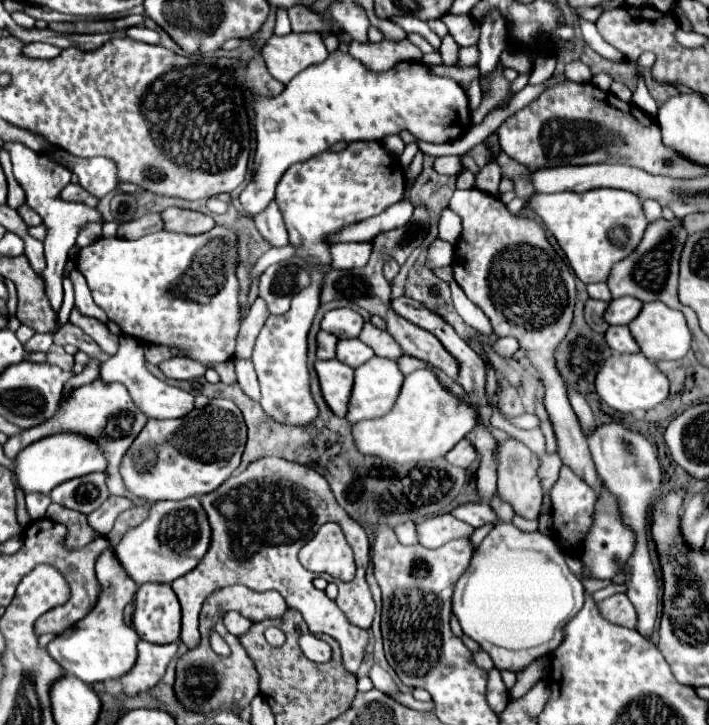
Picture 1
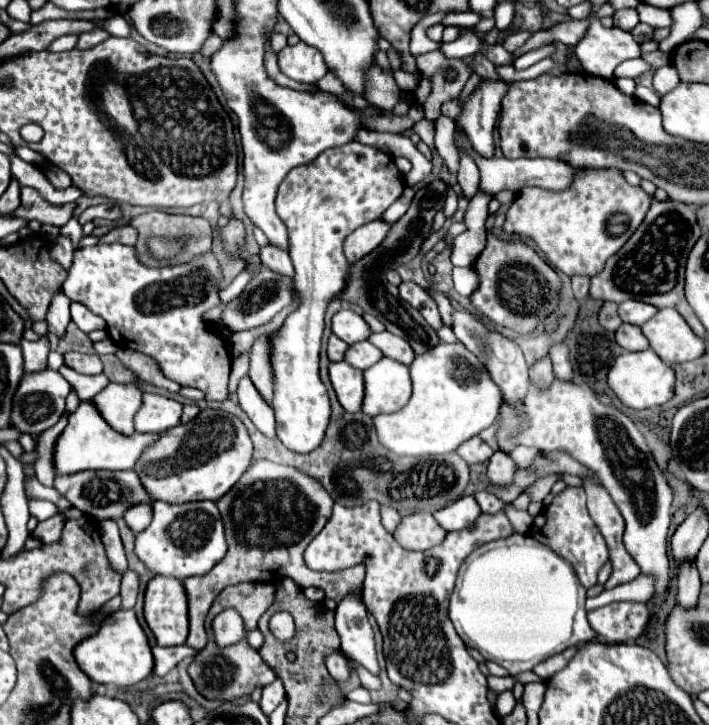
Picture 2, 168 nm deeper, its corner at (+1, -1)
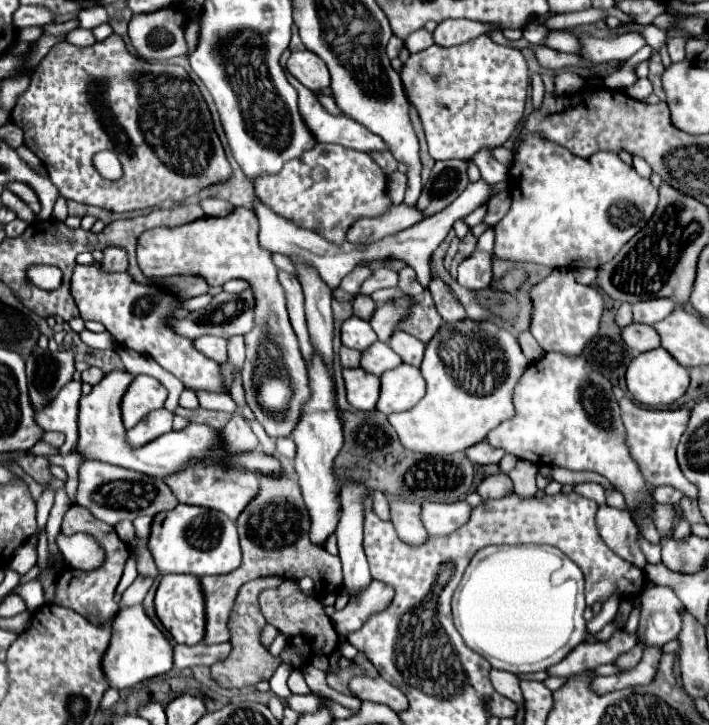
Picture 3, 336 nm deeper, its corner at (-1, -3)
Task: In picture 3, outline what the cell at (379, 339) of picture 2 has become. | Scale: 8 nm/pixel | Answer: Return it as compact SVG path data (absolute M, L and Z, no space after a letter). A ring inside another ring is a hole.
M396 331L390 341L388 341L390 349L396 351L404 363L412 365L412 367L420 367L422 363L422 355L424 355L424 343L420 343L416 337L404 333L404 331Z

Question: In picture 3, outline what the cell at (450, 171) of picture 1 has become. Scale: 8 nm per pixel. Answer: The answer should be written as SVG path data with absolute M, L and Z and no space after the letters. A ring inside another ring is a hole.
M284 68L288 81L294 85L294 89L298 91L298 103L300 103L300 111L304 115L304 121L308 123L308 127L312 125L312 133L316 135L318 143L336 143L348 149L356 149L356 151L390 151L390 147L384 143L384 139L380 139L376 133L368 131L366 127L362 127L360 123L356 123L350 117L334 117L330 113L324 111L324 107L314 99L314 95Z

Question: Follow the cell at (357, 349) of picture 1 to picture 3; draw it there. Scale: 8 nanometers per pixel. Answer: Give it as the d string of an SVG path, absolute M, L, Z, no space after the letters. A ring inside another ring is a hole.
M376 341L372 343L364 353L362 353L362 359L360 359L360 367L366 371L366 373L372 373L372 375L382 375L384 371L388 369L394 369L402 363L402 359L382 341Z

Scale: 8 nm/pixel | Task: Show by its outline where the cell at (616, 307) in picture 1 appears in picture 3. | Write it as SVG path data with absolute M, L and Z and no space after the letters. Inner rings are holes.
M652 299L652 301L644 301L644 303L636 303L632 307L632 313L634 313L636 323L654 325L656 321L670 315L672 309L674 309L674 303L670 299Z

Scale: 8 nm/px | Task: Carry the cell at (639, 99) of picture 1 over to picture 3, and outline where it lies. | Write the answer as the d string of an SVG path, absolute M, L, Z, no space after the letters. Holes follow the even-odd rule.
M552 29L550 35L548 35L548 41L546 41L548 47L552 47L554 51L582 51L582 43L578 37L566 33L566 31L556 31Z

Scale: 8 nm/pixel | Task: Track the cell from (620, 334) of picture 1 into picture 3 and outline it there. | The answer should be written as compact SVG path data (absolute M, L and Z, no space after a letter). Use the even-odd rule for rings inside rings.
M632 323L622 329L622 339L630 349L636 349L640 353L652 351L660 347L660 337L656 335L654 327L642 325L642 323Z

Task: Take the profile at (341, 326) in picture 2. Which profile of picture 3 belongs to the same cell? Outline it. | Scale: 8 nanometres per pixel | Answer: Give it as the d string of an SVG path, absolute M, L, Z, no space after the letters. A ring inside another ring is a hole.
M350 317L342 323L342 345L352 347L356 351L364 351L368 349L374 341L376 341L376 333L372 329L372 325L364 319L358 317Z

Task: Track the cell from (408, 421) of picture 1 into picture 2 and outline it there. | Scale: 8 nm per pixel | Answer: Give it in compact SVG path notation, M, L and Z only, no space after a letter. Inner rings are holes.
M440 341L434 349L428 349L426 353L418 355L414 363L410 365L412 375L412 397L406 407L402 407L396 413L390 415L378 415L374 417L378 439L386 449L390 449L396 455L442 455L456 451L464 441L478 435L480 431L488 429L496 417L498 409L502 405L502 391L498 385L490 379L486 367L476 359L474 353L470 353L460 341L456 343L444 343Z

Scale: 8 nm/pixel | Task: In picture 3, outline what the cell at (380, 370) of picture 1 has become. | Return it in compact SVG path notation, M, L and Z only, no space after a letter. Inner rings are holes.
M400 363L396 369L386 371L380 377L380 383L380 399L376 409L384 415L412 409L426 393L426 383L420 371L406 363Z

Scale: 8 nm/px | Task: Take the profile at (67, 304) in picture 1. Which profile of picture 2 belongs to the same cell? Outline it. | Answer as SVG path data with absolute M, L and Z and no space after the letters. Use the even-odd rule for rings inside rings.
M56 237L50 249L50 254L53 259L60 261L60 265L64 265L66 269L70 269L70 263L72 263L72 243L66 239L66 237Z

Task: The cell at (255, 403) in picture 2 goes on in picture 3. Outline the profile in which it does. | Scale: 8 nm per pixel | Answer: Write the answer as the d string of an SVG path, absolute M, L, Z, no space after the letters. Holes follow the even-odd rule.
M280 437L280 439L276 439L276 451L280 453L280 455L286 455L288 459L294 459L294 443L292 443L292 439L290 437Z

